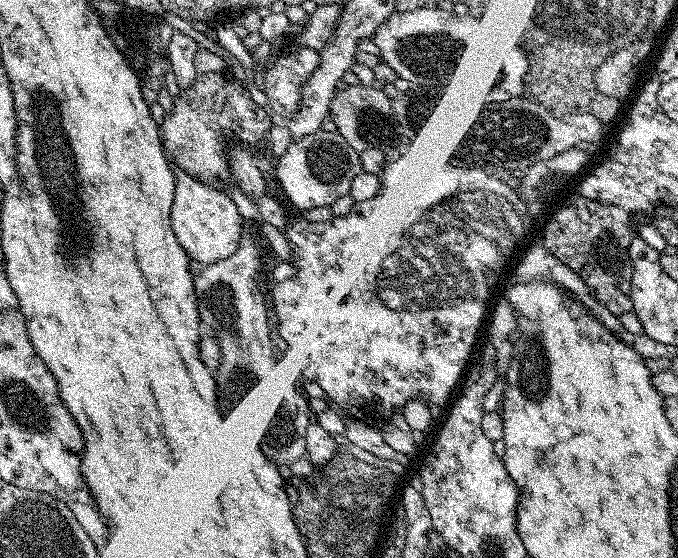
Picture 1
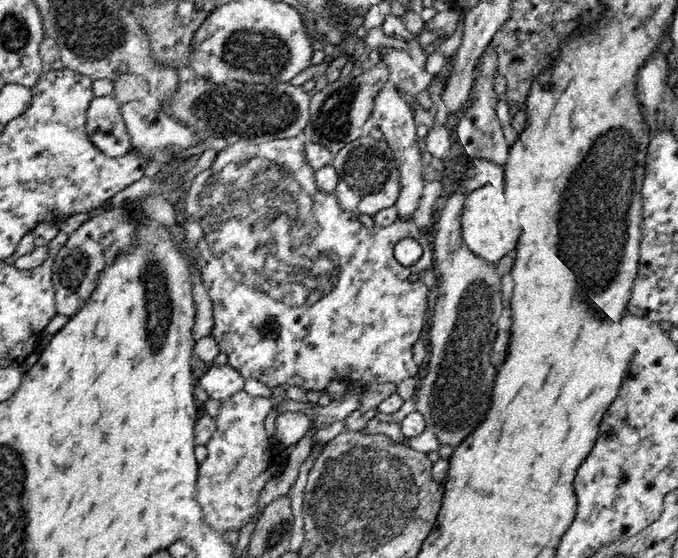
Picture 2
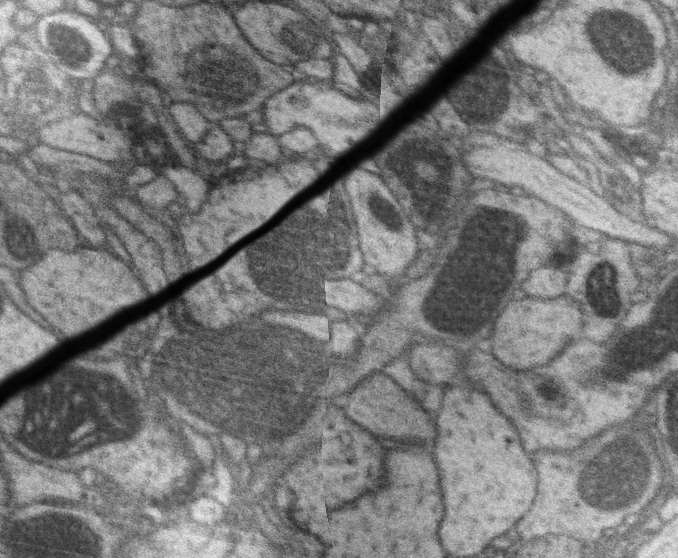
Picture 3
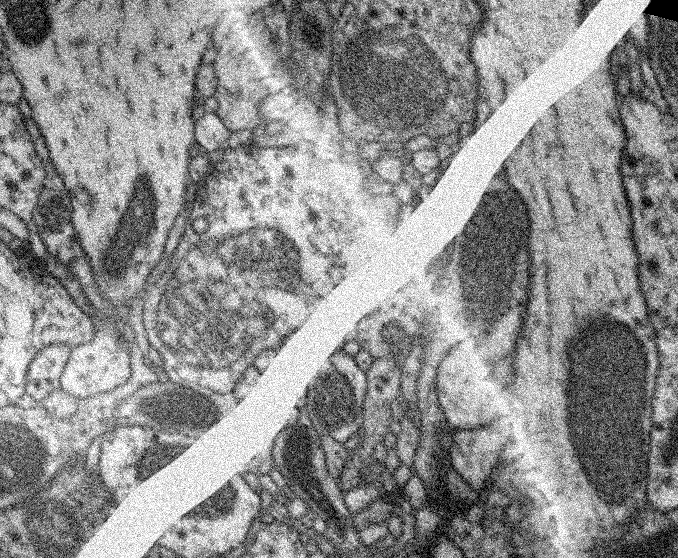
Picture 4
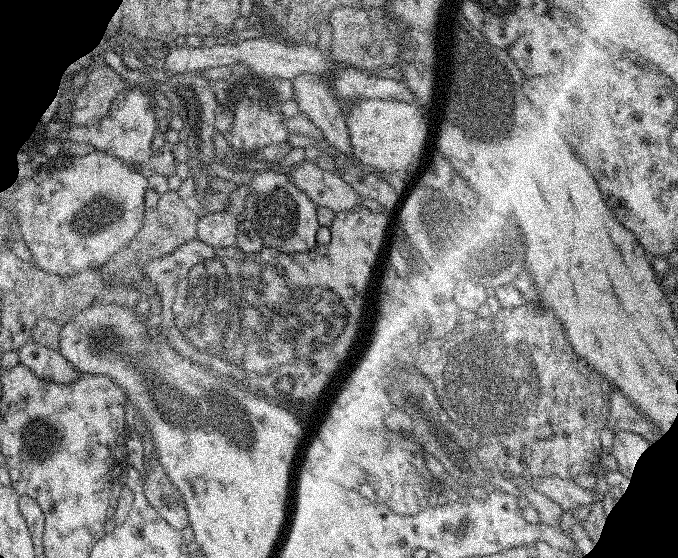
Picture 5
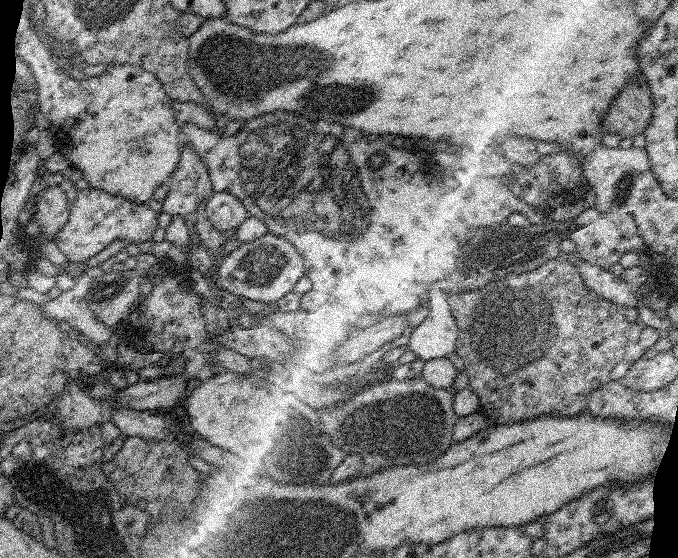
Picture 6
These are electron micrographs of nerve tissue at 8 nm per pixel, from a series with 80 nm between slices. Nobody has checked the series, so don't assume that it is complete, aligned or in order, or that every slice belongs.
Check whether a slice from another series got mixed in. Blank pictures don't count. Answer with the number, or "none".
3

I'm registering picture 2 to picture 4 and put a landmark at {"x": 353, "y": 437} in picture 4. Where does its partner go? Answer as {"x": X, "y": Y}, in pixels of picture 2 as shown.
{"x": 388, "y": 145}

